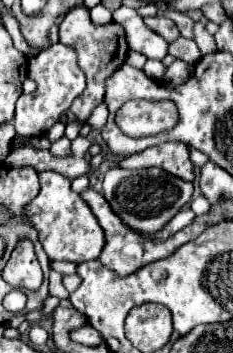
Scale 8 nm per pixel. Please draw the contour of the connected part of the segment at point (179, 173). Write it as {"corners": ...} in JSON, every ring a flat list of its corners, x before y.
{"corners":[[165,141,159,145,153,145,137,155,129,155,119,159,117,167,121,169,147,169,147,167,159,167,167,173,183,179,193,181,193,163,189,159,189,147,179,141]]}

